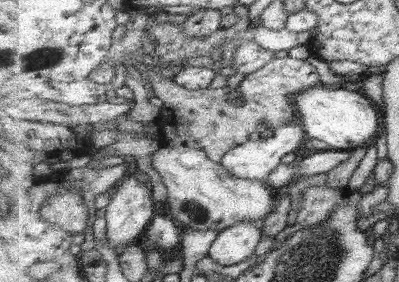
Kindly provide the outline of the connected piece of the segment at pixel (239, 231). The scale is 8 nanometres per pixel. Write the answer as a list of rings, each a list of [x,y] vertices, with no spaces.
[[[259,221],[240,222],[219,233],[217,240],[211,245],[208,256],[223,266],[242,263],[255,254],[263,237]]]

